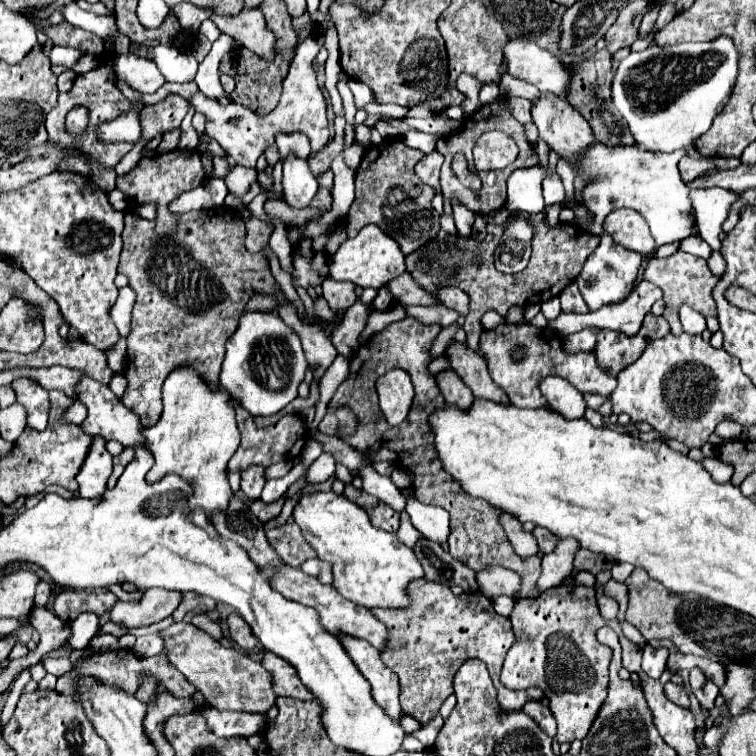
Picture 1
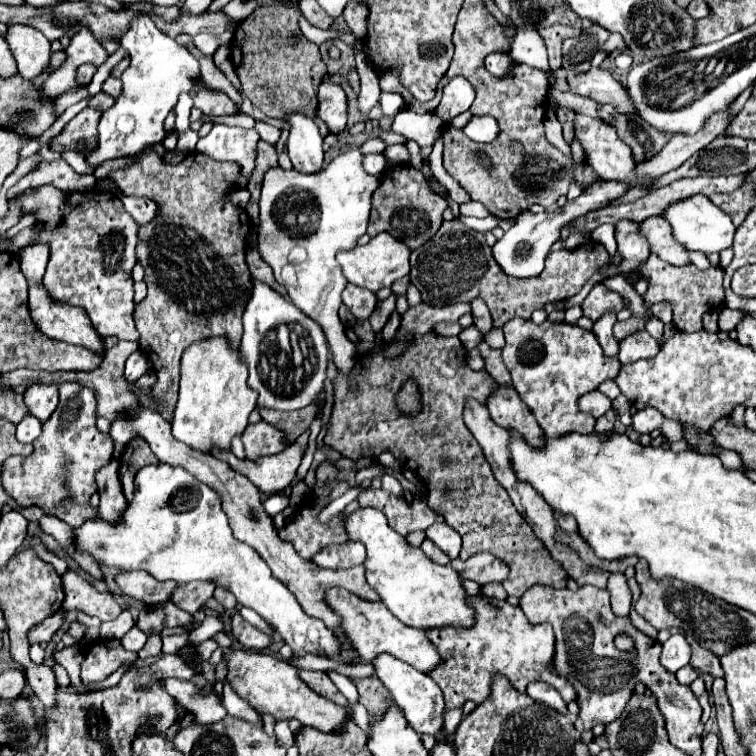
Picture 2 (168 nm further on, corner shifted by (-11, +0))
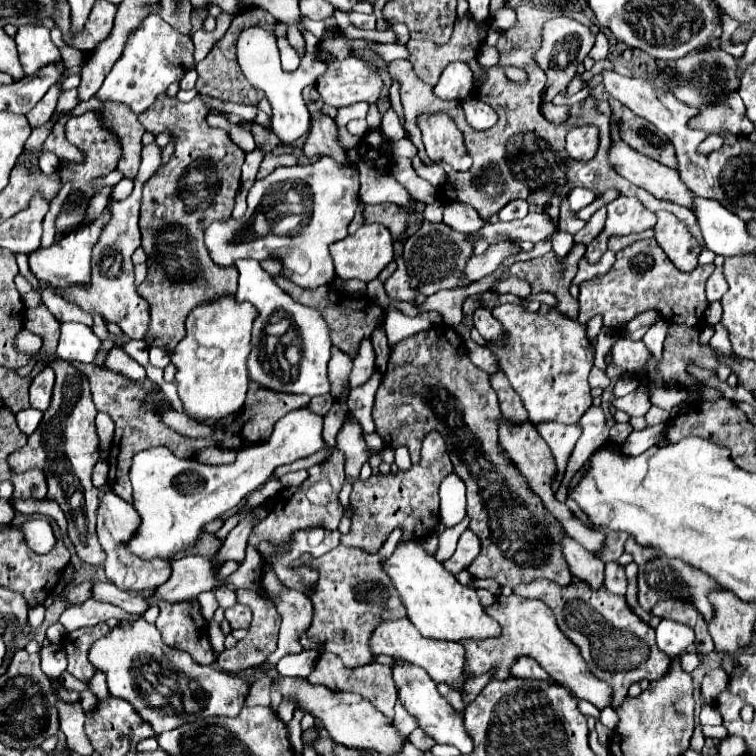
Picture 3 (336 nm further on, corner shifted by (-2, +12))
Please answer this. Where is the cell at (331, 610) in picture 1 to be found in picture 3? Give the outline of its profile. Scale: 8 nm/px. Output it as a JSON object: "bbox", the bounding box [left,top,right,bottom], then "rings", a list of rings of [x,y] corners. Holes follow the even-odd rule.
{"bbox":[370,618,470,694],"rings":[[[408,618],[404,620],[390,620],[390,622],[382,622],[376,630],[374,636],[370,640],[370,648],[376,654],[388,654],[388,656],[396,656],[402,658],[410,664],[416,664],[420,668],[424,668],[430,678],[436,684],[448,684],[450,688],[458,690],[464,694],[464,682],[470,678],[470,672],[466,670],[466,650],[462,644],[456,642],[440,642],[440,640],[430,640],[424,638],[412,624]]]}

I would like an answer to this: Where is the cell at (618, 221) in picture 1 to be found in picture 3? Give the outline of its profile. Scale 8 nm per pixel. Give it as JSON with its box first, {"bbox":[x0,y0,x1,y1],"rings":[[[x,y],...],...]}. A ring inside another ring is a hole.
{"bbox":[654,212,702,272],"rings":[[[658,212],[658,224],[654,230],[658,244],[678,270],[692,272],[698,266],[702,244],[688,232],[684,222],[670,212]]]}

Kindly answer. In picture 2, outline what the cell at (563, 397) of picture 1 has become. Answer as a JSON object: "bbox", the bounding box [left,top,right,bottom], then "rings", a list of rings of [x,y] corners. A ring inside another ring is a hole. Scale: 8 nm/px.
{"bbox":[579,390,611,418],"rings":[[[593,390],[593,392],[579,398],[579,410],[587,412],[595,418],[605,414],[609,408],[611,408],[611,400],[607,396],[603,396],[599,390]]]}

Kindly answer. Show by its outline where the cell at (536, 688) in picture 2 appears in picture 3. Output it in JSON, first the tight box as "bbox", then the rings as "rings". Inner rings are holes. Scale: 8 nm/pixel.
{"bbox":[510,656,550,680],"rings":[[[518,656],[518,660],[512,664],[510,674],[516,676],[516,678],[538,678],[538,680],[548,680],[550,678],[540,668],[540,664],[534,658],[530,658],[530,656]]]}

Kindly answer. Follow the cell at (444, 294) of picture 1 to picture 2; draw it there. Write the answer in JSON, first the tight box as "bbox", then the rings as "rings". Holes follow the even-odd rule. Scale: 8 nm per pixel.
{"bbox":[471,300,493,334],"rings":[[[473,300],[471,302],[471,314],[473,314],[475,326],[479,328],[479,332],[487,334],[491,330],[491,326],[493,326],[493,320],[491,320],[489,308],[483,304],[483,300]]]}

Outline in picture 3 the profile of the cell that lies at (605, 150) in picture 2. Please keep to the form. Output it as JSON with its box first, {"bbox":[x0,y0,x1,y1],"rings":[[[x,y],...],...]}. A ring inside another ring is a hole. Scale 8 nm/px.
{"bbox":[608,142,696,208],"rings":[[[612,142],[608,158],[622,178],[644,188],[654,198],[694,208],[696,196],[690,192],[690,188],[686,188],[676,170],[662,166],[648,156],[642,156],[624,142]]]}

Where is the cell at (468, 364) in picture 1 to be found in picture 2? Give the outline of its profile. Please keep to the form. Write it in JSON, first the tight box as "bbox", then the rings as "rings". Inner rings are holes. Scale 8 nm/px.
{"bbox":[487,384,543,446],"rings":[[[497,384],[497,388],[487,398],[487,408],[493,422],[521,432],[531,446],[539,446],[543,442],[543,430],[537,426],[535,416],[527,404],[523,404],[511,384]]]}

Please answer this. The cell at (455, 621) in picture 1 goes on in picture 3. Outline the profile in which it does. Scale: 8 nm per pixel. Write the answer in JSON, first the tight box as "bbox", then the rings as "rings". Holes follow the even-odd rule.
{"bbox":[464,594,614,710],"rings":[[[512,594],[508,598],[500,596],[500,600],[494,606],[486,608],[486,612],[500,622],[502,636],[492,638],[492,640],[482,640],[482,646],[476,640],[464,642],[466,668],[470,668],[470,672],[474,672],[474,676],[480,676],[480,674],[496,668],[496,678],[504,680],[510,676],[512,662],[520,654],[526,654],[526,656],[534,658],[550,674],[552,680],[556,680],[558,684],[568,688],[578,700],[588,700],[598,710],[604,710],[606,706],[610,706],[614,690],[610,688],[610,684],[606,684],[604,680],[598,680],[586,668],[586,662],[584,662],[582,654],[578,652],[578,646],[574,646],[566,638],[566,634],[562,634],[562,630],[558,628],[556,620],[554,620],[552,610],[542,600],[526,600],[516,594]]]}

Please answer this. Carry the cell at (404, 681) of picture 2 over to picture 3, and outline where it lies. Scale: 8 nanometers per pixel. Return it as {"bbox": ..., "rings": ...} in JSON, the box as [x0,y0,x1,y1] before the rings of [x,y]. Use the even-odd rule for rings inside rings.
{"bbox":[392,658,474,754],"rings":[[[396,658],[396,664],[392,666],[392,676],[394,676],[394,682],[396,682],[396,686],[398,686],[398,696],[400,696],[400,700],[404,702],[406,710],[418,718],[420,728],[422,728],[428,736],[432,736],[438,744],[456,746],[462,754],[470,754],[470,752],[474,750],[472,738],[470,738],[470,734],[466,732],[466,728],[462,726],[462,714],[456,712],[456,710],[452,708],[452,704],[450,704],[446,698],[440,696],[440,692],[436,690],[436,682],[430,680],[430,676],[428,676],[422,668],[418,668],[418,666],[410,664],[410,662],[404,662],[404,660]]]}

